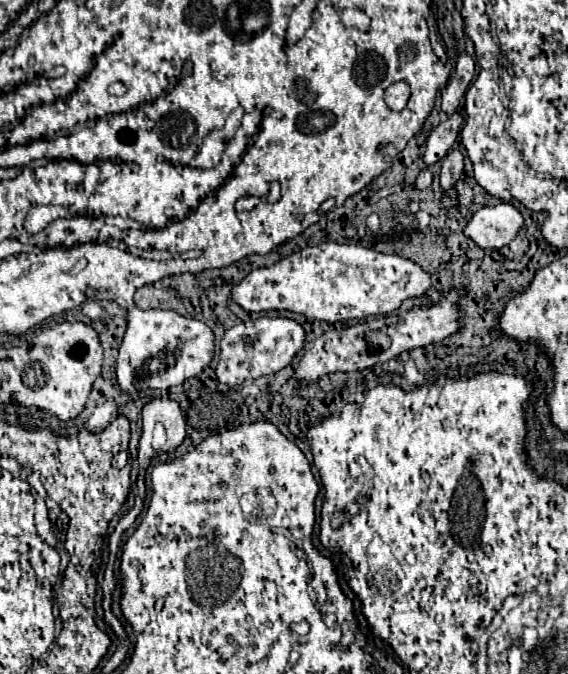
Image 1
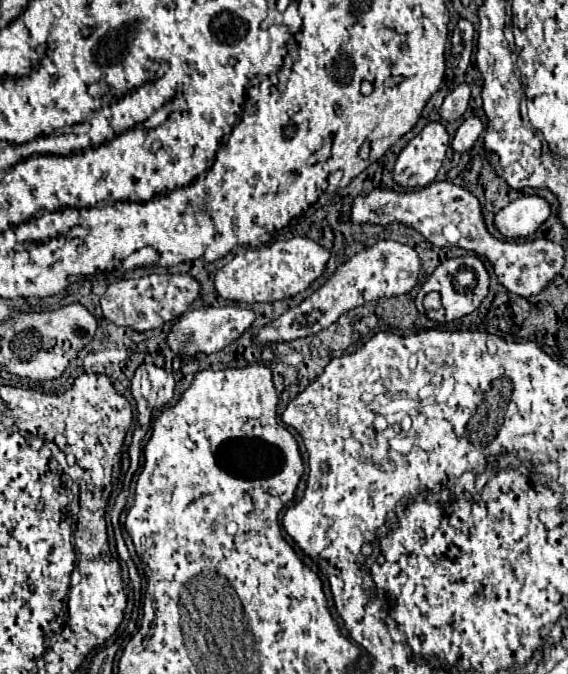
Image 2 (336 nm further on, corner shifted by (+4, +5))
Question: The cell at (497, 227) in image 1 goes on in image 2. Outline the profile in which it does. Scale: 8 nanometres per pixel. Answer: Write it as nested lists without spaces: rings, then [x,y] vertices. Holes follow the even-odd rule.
[[[537,195],[511,201],[495,215],[495,227],[509,239],[525,239],[549,217],[549,203]]]

